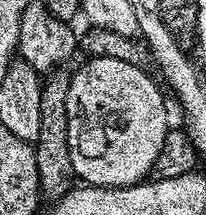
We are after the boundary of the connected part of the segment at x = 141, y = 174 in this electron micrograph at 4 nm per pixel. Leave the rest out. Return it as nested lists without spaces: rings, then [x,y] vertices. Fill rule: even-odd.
[[[87,58],[84,63],[79,71],[71,74],[67,101],[69,160],[73,160],[75,177],[89,186],[134,188],[154,171],[167,139],[167,102],[144,67],[108,58]]]

